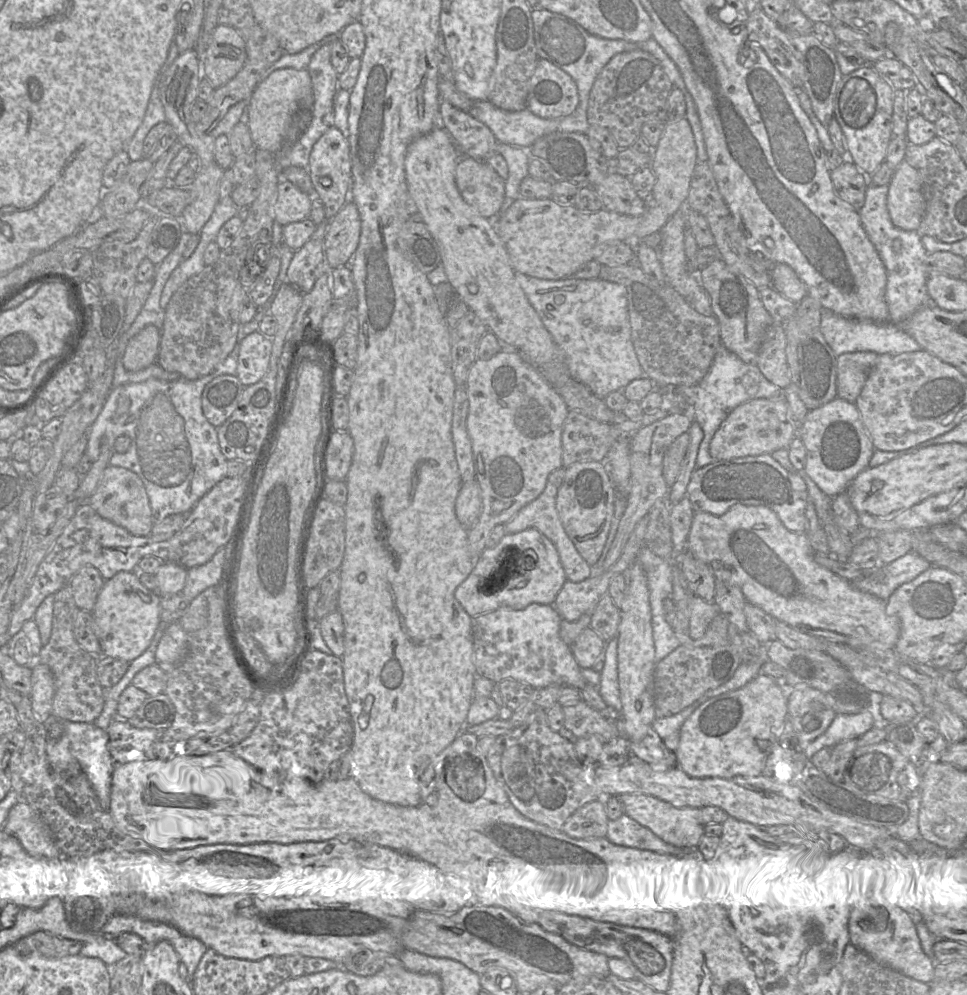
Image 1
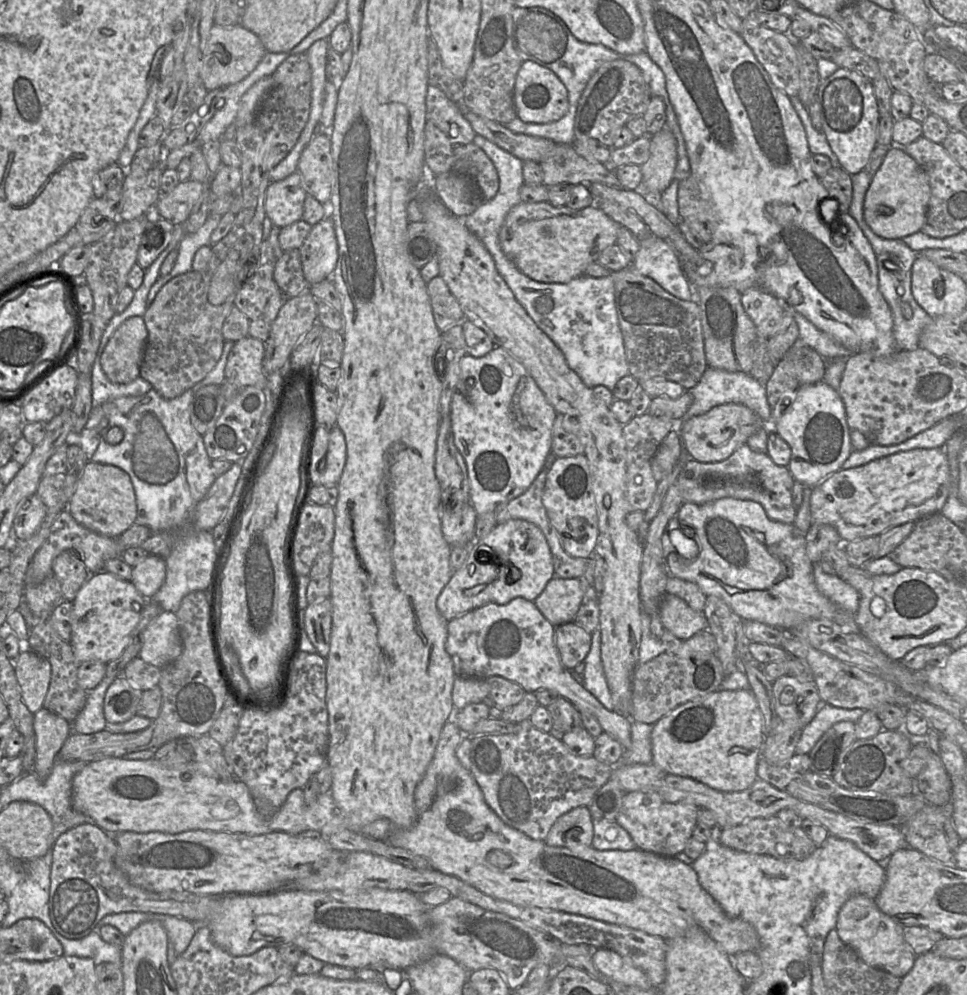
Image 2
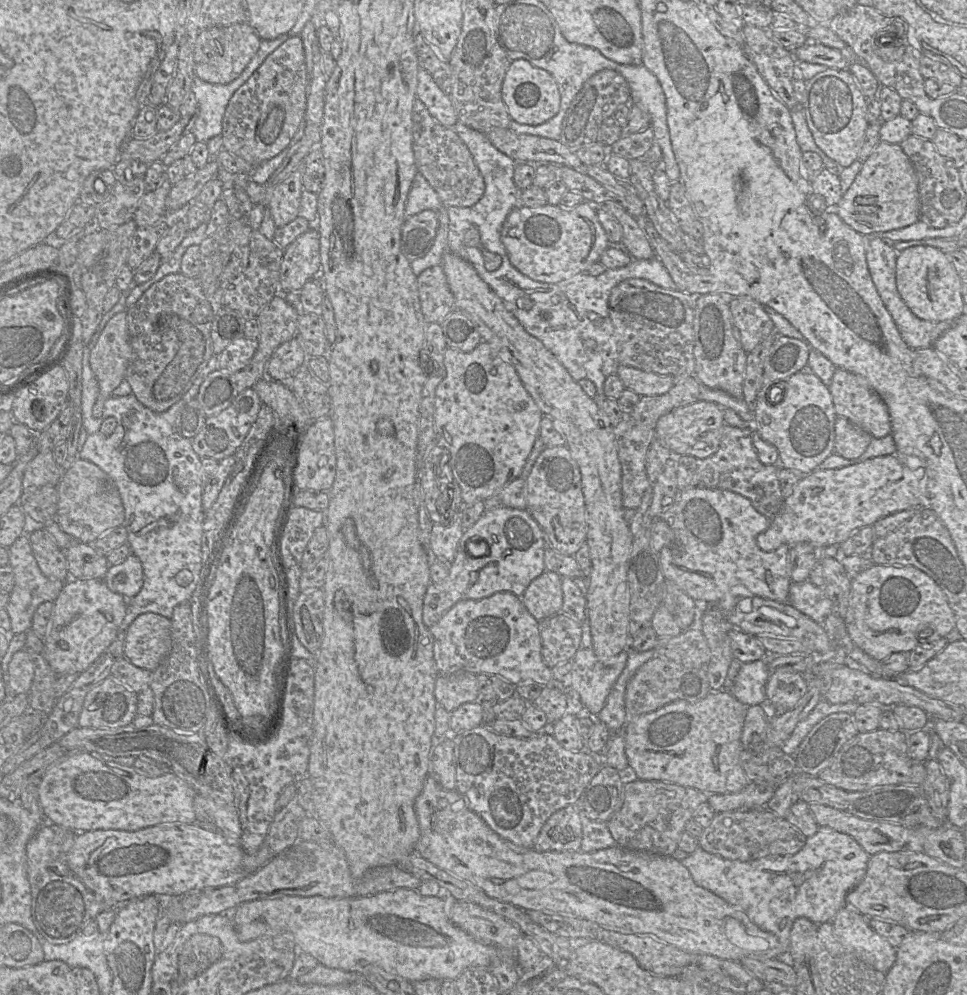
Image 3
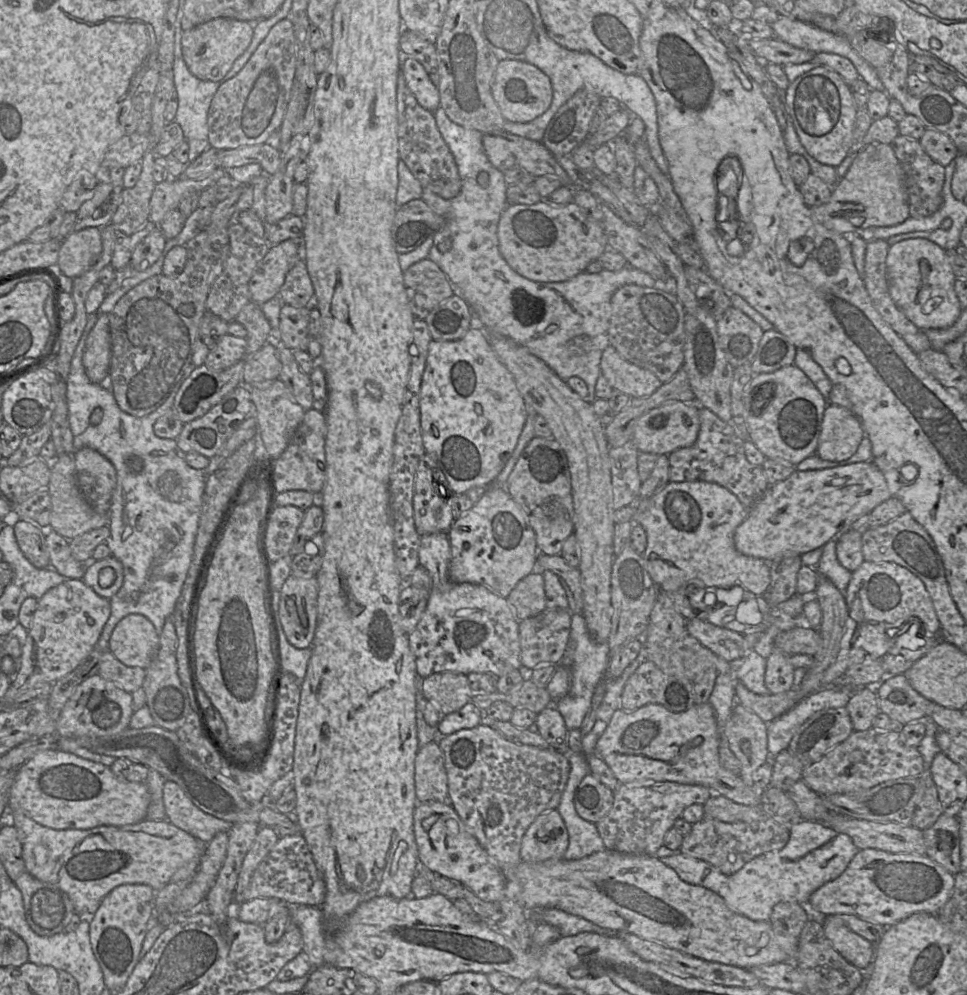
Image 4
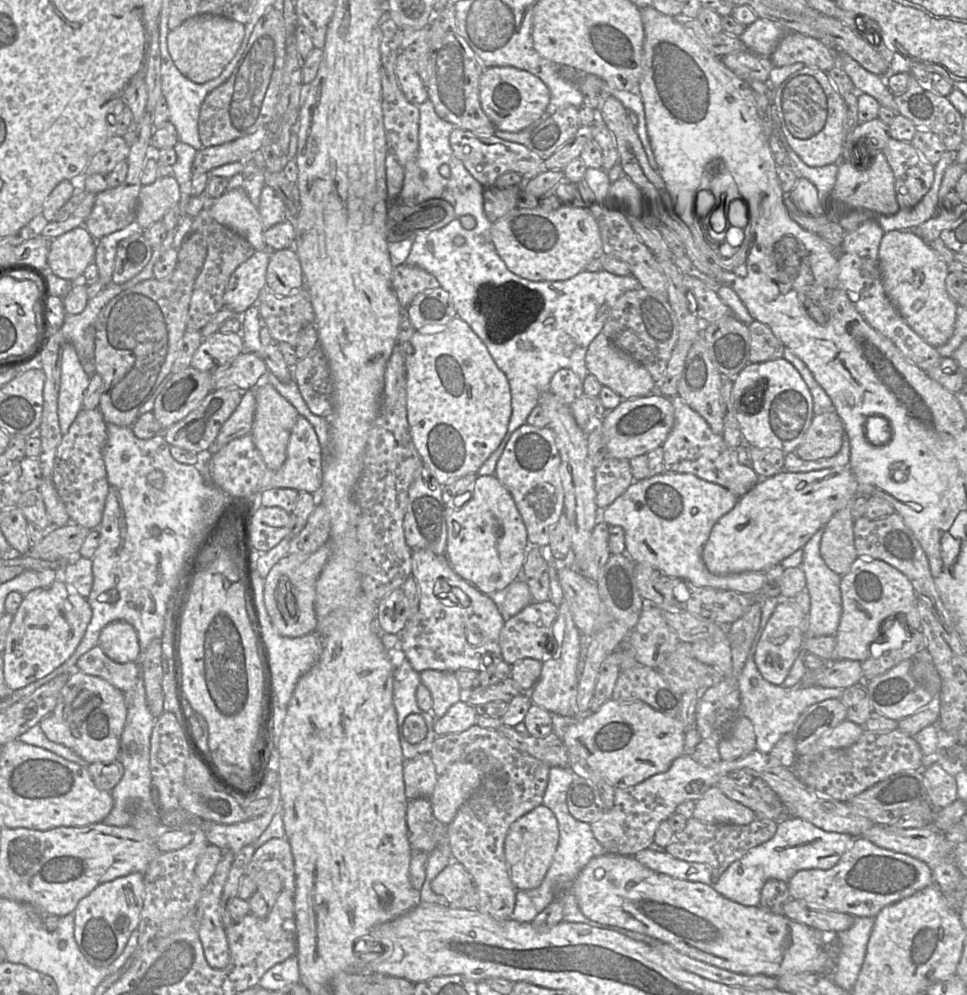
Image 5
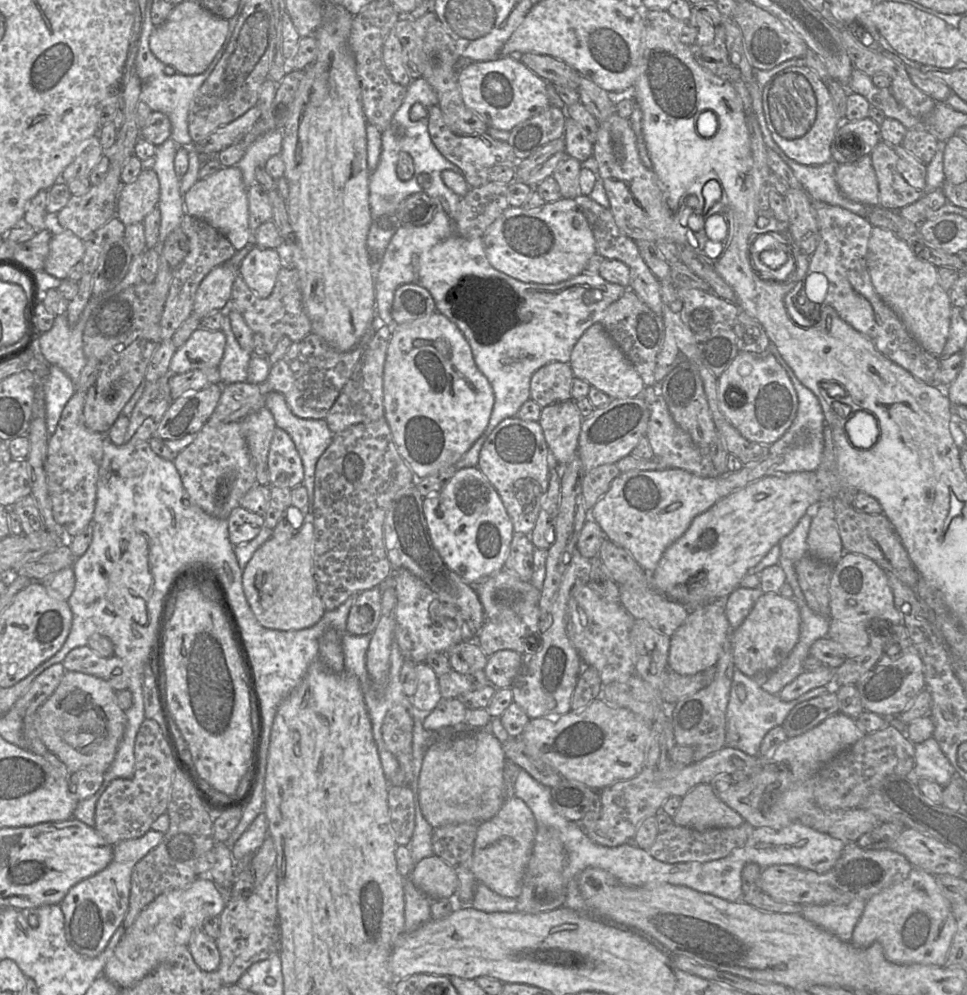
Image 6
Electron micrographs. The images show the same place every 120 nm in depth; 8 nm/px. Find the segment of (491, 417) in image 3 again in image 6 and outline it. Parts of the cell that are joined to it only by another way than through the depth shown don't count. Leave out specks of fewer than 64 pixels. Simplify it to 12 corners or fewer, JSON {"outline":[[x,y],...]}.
{"outline":[[445,315],[392,327],[384,416],[416,478],[485,432],[493,389]]}

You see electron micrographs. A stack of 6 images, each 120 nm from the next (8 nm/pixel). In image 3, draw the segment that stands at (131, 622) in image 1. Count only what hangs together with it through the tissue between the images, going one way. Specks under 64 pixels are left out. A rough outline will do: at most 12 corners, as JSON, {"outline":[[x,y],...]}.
{"outline":[[70,579],[54,600],[44,657],[81,673],[114,641],[128,599]]}

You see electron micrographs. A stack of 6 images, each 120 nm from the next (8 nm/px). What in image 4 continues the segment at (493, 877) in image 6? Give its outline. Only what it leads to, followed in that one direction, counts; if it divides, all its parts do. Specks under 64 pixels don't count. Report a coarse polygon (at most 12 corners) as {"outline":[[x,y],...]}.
{"outline":[[556,809],[525,832],[525,862],[561,859],[569,844]]}

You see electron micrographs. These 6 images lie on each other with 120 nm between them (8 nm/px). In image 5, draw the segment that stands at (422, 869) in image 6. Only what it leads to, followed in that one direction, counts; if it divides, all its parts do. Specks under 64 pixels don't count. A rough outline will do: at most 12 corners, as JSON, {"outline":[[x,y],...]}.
{"outline":[[451,861],[431,882],[449,904],[473,886],[468,871]]}

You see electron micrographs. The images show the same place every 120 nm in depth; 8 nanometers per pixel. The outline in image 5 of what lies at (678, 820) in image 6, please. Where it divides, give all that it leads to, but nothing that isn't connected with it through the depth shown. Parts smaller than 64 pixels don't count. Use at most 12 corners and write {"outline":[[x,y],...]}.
{"outline":[[717,786],[696,801],[693,818],[705,824],[747,825],[754,811]]}

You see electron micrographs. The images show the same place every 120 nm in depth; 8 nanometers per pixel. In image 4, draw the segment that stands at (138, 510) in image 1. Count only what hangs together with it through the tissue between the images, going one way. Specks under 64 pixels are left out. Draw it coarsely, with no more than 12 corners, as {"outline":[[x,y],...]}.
{"outline":[[73,453],[52,462],[49,525],[73,539],[108,526],[76,480]]}

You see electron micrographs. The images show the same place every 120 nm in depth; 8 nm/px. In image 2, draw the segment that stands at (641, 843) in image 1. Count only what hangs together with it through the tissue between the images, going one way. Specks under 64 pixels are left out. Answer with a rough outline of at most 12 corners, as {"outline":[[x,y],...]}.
{"outline":[[593,821],[596,850],[637,849],[616,821]]}

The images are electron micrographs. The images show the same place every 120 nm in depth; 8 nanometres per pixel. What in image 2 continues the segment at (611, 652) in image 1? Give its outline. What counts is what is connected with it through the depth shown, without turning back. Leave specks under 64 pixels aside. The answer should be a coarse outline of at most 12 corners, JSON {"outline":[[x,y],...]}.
{"outline":[[599,629],[583,661],[582,685],[610,711],[615,709],[601,660]]}

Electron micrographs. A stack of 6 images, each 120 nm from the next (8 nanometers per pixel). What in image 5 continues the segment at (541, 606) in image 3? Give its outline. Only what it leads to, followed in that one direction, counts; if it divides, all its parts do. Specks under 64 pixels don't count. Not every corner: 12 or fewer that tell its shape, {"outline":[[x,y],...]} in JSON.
{"outline":[[516,579],[487,595],[505,620],[533,602],[529,587]]}

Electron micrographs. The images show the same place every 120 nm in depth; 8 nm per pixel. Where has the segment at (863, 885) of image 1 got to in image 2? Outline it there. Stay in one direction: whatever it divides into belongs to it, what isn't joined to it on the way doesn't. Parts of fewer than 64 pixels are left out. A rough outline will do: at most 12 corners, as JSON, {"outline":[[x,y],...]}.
{"outline":[[850,897],[839,938],[871,967],[902,978],[917,955],[873,898]]}

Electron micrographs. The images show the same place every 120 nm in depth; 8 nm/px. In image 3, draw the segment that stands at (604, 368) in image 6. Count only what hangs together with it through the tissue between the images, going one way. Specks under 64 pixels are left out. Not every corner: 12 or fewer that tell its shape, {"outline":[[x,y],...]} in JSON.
{"outline":[[620,365],[616,375],[640,397],[665,394],[669,377]]}

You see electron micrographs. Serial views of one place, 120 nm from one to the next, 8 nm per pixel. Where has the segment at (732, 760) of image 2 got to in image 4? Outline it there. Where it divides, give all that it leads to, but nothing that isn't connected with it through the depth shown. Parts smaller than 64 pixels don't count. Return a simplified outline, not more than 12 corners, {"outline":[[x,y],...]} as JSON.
{"outline":[[708,702],[616,710],[595,753],[629,787],[703,785],[760,792],[719,759]]}

